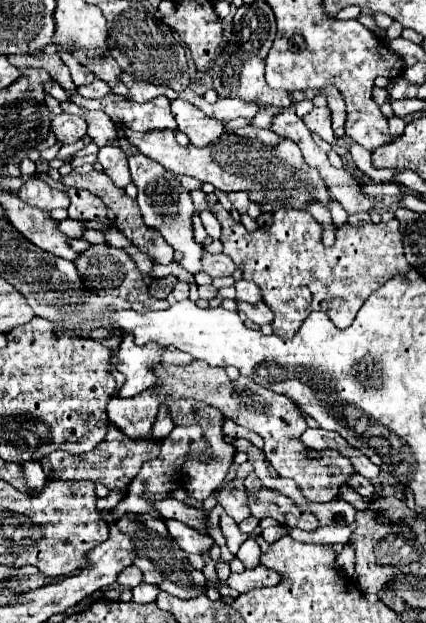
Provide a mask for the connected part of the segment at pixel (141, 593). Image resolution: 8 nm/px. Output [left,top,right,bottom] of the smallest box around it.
[132,583,158,603]

